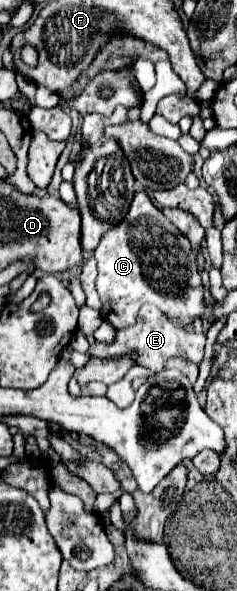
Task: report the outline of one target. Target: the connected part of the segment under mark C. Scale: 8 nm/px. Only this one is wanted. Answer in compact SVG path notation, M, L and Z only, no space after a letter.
M138 192L132 200L128 216L120 226L112 228L94 252L98 260L96 290L102 300L102 318L116 328L136 322L142 304L156 304L170 320L190 328L194 318L204 310L202 282L196 270L196 254L186 236L152 204L146 192Z

